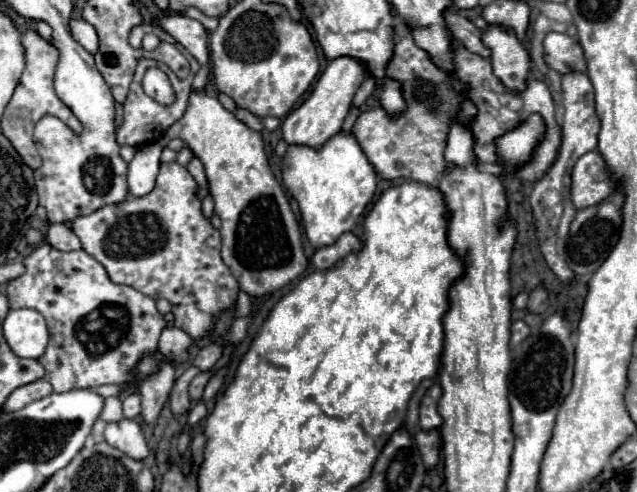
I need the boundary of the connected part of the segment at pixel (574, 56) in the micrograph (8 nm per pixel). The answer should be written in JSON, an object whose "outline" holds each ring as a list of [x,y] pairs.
{"outline":[[[554,31],[548,33],[542,41],[542,47],[544,47],[544,61],[550,69],[558,73],[566,73],[572,69],[586,71],[582,47],[566,33],[554,33]]]}

